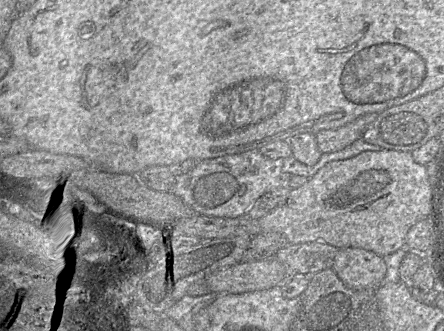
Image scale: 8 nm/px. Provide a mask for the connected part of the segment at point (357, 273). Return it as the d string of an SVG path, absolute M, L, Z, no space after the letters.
M355 247L339 249L332 269L346 286L353 289L377 288L387 271L383 257Z

